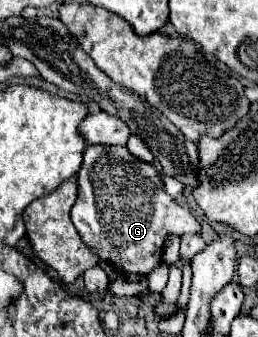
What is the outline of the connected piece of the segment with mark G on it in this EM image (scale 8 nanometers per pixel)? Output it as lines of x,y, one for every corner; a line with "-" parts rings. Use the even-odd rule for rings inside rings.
91,144
85,150
71,222
101,260
109,260
125,274
141,276
161,264
163,242
169,234
199,232
195,216
165,192
161,172
153,164
131,156
125,146
107,148
103,144

